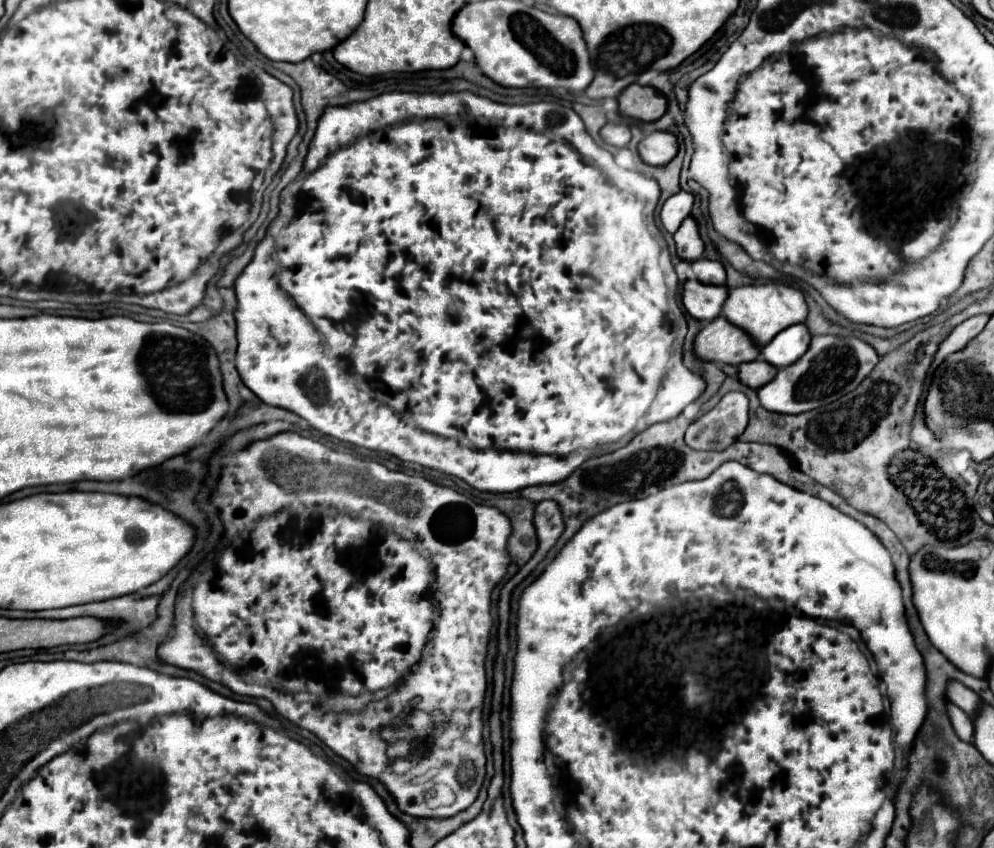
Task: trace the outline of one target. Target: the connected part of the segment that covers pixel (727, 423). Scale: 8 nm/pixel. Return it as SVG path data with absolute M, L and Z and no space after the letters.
M728 392L710 412L694 420L686 430L686 444L694 450L726 450L748 424L748 398Z

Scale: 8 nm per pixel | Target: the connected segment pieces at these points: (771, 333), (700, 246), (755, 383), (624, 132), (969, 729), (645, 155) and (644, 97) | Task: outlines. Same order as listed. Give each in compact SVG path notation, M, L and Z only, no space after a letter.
M752 284L752 286L732 288L728 292L728 300L722 312L726 320L744 328L762 347L788 326L803 323L808 314L808 304L806 304L804 292L798 288L792 288L786 284L756 284L756 286Z
M688 216L678 232L674 234L674 240L676 240L676 248L678 248L678 256L692 262L692 260L698 260L704 252L704 242L700 238L700 232L698 232L698 222Z
M752 360L752 362L740 364L738 370L740 370L738 378L742 380L742 384L746 384L746 386L750 386L754 390L758 390L764 384L772 382L774 376L778 374L778 370L772 364L768 364L766 360Z
M608 122L608 124L600 130L600 136L602 136L602 140L604 140L606 144L624 148L624 146L630 142L630 128L628 128L628 124L624 124L624 122L618 122L618 124Z
M948 702L948 714L950 714L952 726L954 726L956 734L960 736L960 740L972 742L972 740L974 740L974 724L972 724L972 718L966 716L964 712L960 712L960 708L956 708L956 706L950 704L950 702Z
M656 130L644 136L644 140L638 144L640 158L646 164L662 166L670 162L678 152L678 138L668 130Z
M630 84L618 96L618 104L624 116L638 118L644 122L658 120L668 110L668 102L660 90L652 86L640 86L640 84Z

